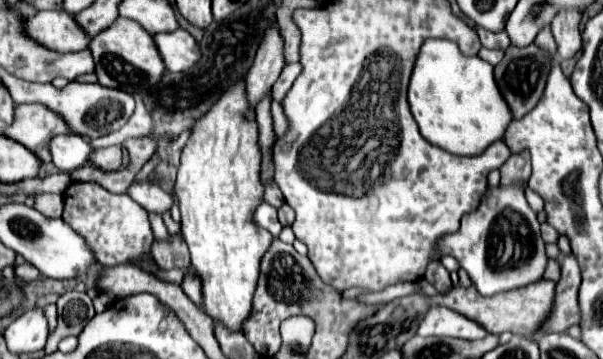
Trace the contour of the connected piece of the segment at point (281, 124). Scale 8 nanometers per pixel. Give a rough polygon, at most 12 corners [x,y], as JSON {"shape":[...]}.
{"shape":[[279,102],[271,106],[275,134],[283,136],[287,120]]}

